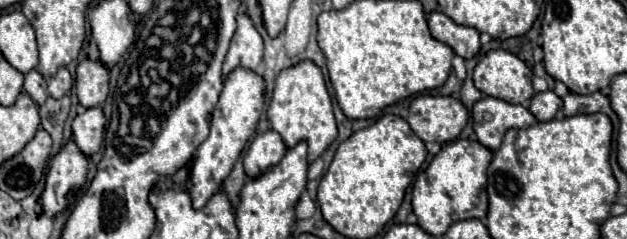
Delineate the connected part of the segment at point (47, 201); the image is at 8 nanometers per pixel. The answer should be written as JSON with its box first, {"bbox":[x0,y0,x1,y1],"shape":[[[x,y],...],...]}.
{"bbox":[41,142,89,218],"shape":[[[67,142],[67,146],[51,160],[47,186],[41,194],[41,208],[45,216],[55,218],[67,208],[69,198],[85,186],[87,162],[89,158],[81,154],[73,142]]]}

